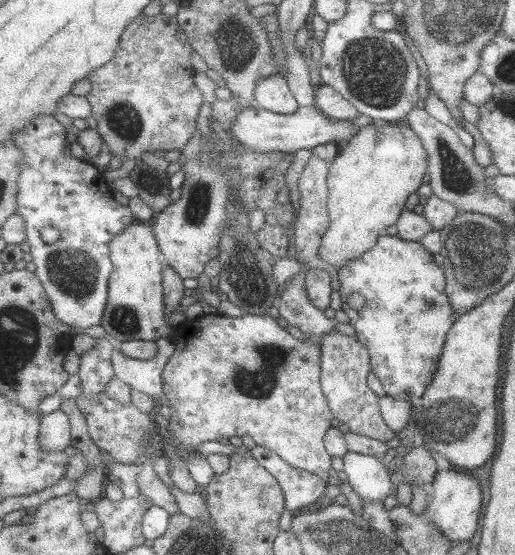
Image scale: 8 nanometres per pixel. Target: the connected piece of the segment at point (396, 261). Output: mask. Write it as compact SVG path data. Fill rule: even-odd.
M392 231L383 232L372 248L358 256L356 260L348 260L337 272L341 282L339 293L343 301L342 310L350 317L360 342L368 349L372 371L379 377L384 390L392 398L411 401L421 397L429 387L444 350L446 334L452 322L458 320L458 314L452 310L446 294L447 280L443 269L435 262L435 257L421 243L402 240ZM358 292L365 298L360 310L348 305L348 296Z

